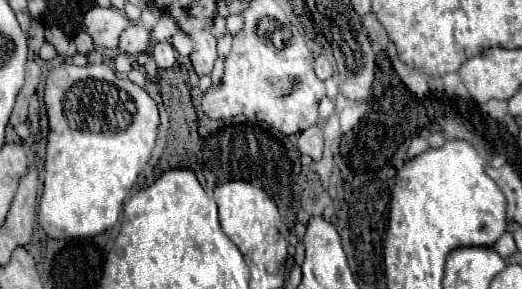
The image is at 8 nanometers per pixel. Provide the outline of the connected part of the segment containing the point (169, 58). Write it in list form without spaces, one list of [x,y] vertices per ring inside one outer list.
[[[157,42],[153,46],[153,58],[155,58],[155,64],[157,68],[173,68],[175,64],[175,48],[171,46],[171,42]]]

